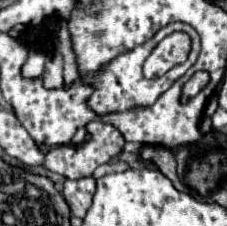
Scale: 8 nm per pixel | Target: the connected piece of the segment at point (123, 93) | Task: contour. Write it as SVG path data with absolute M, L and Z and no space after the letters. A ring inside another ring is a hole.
M171 23L171 25L163 27L163 29L161 29L153 39L149 39L147 43L143 43L143 45L139 45L139 47L135 47L135 49L123 53L123 55L117 55L115 59L111 59L111 63L103 65L99 71L89 73L89 75L83 79L83 83L87 83L87 85L93 87L93 93L91 93L89 99L87 99L87 107L91 107L91 111L95 111L99 117L103 117L103 115L111 115L111 113L129 111L129 109L133 109L133 107L149 107L149 105L153 105L155 99L159 99L159 95L165 93L165 91L167 91L181 75L185 75L185 71L197 61L199 49L201 49L201 45L199 45L199 35L197 35L197 31L195 31L191 25L187 25L187 23ZM173 31L185 31L185 33L191 37L193 49L191 49L191 53L189 53L189 59L187 59L185 63L181 63L181 65L175 65L173 69L169 69L169 73L165 73L165 75L159 77L159 79L145 79L145 77L143 77L143 71L141 71L143 61L149 57L149 53L155 49L155 45L157 45L161 39L165 39L167 35L171 35Z

